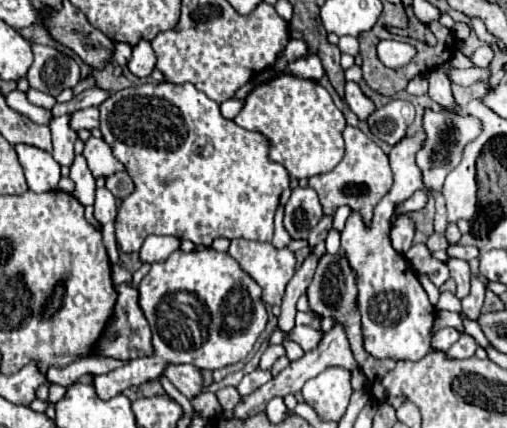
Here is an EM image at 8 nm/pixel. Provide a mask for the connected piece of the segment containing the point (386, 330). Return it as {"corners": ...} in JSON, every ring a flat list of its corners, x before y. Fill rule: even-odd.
{"corners":[[419,129,415,135,401,139,401,143,393,145,389,151,389,163,393,169,393,185,381,197,377,207,373,209,373,219,367,225,357,211,353,211,341,231,341,249,345,251,359,287,359,313,363,319,363,339,365,349,373,357,379,359,411,359,419,361,431,349,431,329,435,321,435,307,427,299,427,291,419,283,411,265,407,265,405,257,399,255,391,247,389,239,389,219,397,203,405,201,417,189,423,187,421,169,415,163,417,151,423,147,425,131]]}

